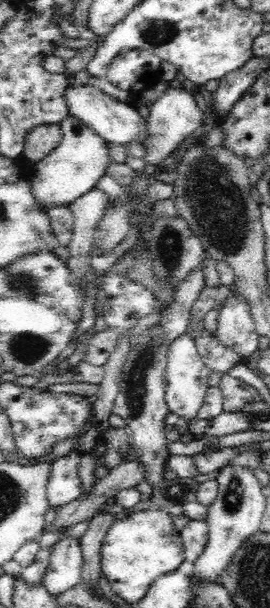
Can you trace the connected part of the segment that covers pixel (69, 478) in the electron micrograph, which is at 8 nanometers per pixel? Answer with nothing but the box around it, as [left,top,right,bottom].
[46,450,83,511]

